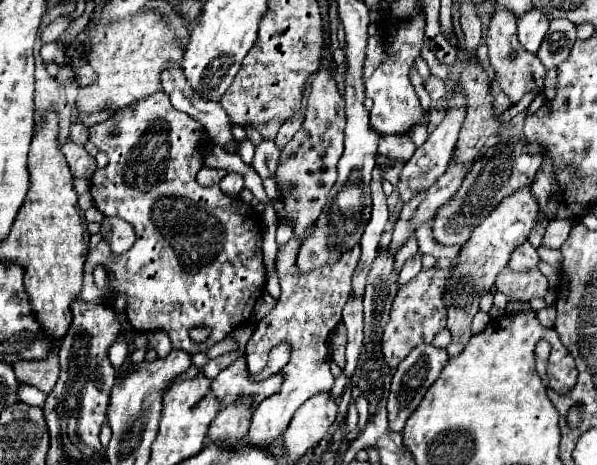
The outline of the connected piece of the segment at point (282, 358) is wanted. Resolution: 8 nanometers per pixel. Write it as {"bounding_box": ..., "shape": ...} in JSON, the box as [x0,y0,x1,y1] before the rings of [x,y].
{"bounding_box":[250,341,290,381],"shape":[[[288,341],[278,343],[276,347],[270,349],[266,367],[264,367],[259,374],[250,374],[250,378],[254,381],[261,381],[261,379],[264,380],[269,376],[274,375],[274,373],[278,373],[278,371],[288,363],[288,357],[290,357],[290,343],[288,343]]]}

